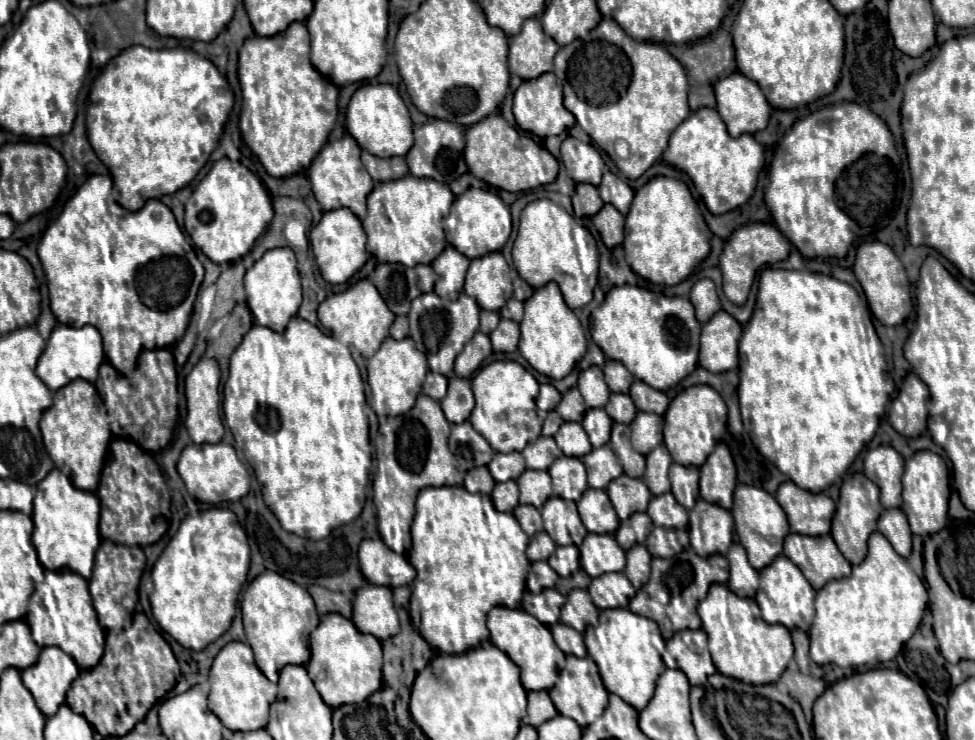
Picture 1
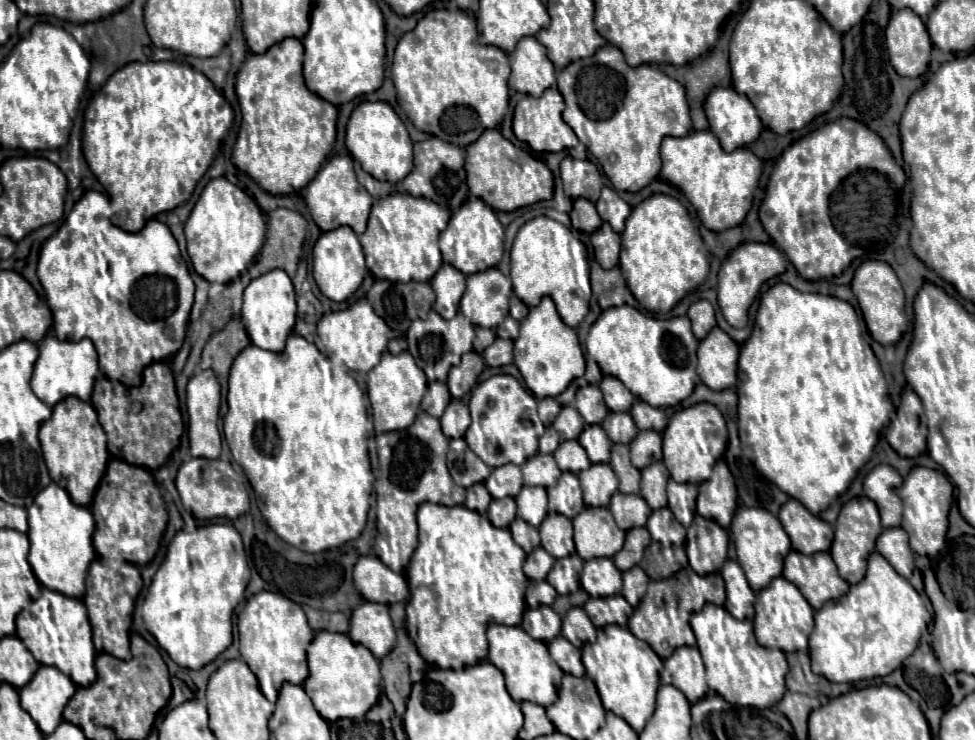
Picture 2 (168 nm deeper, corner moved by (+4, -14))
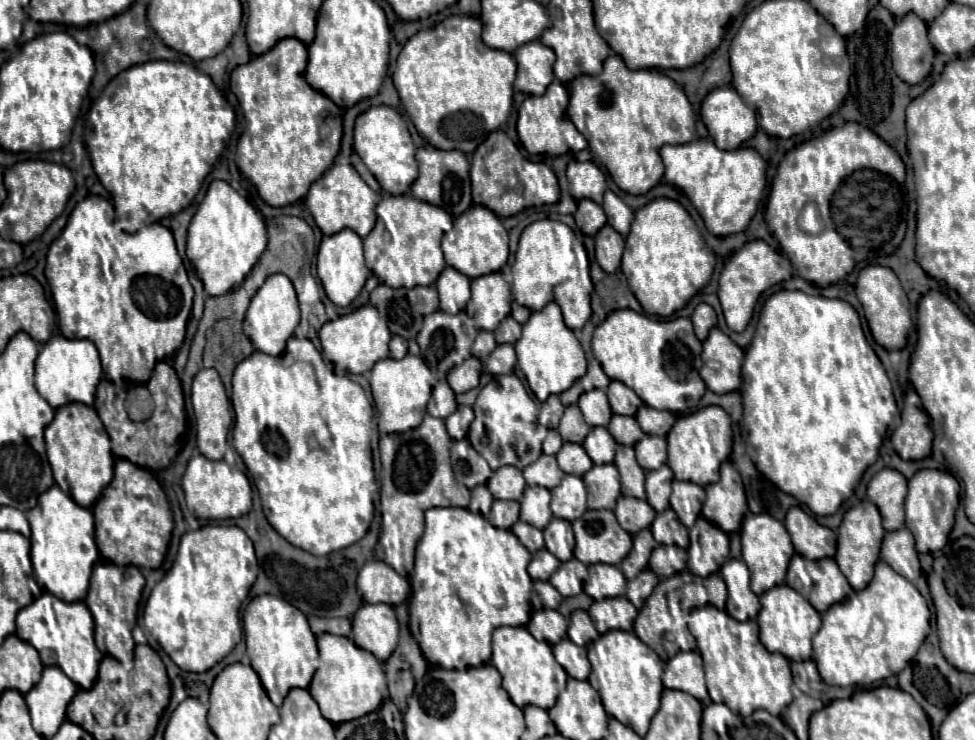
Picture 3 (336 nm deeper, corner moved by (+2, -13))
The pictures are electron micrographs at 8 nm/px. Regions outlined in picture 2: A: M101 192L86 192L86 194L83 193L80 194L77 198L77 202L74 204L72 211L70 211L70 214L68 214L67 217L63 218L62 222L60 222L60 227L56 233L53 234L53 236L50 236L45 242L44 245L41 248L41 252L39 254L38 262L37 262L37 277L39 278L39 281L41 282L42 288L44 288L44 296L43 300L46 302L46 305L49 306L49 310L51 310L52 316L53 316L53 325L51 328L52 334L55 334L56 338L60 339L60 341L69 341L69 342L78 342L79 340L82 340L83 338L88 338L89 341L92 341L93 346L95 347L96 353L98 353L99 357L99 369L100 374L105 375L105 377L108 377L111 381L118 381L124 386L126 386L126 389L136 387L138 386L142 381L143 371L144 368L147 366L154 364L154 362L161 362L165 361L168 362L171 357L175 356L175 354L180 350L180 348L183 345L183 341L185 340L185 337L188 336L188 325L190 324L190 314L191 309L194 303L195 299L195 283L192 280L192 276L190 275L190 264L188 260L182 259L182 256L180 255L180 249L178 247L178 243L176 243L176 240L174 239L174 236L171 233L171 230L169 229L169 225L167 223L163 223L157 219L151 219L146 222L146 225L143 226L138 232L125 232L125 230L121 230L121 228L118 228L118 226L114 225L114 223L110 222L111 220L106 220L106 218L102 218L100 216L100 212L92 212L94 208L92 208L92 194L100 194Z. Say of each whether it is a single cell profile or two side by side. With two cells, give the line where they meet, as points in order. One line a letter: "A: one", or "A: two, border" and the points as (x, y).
A: one

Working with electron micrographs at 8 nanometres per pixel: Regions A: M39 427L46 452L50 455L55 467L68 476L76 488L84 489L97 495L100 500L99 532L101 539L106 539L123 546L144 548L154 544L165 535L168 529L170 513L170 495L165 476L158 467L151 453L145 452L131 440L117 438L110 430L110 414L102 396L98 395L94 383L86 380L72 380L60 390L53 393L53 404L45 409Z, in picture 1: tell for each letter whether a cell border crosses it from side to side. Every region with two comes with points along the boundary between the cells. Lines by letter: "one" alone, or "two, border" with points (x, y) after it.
A: two, border (116, 437), (108, 444), (95, 492)

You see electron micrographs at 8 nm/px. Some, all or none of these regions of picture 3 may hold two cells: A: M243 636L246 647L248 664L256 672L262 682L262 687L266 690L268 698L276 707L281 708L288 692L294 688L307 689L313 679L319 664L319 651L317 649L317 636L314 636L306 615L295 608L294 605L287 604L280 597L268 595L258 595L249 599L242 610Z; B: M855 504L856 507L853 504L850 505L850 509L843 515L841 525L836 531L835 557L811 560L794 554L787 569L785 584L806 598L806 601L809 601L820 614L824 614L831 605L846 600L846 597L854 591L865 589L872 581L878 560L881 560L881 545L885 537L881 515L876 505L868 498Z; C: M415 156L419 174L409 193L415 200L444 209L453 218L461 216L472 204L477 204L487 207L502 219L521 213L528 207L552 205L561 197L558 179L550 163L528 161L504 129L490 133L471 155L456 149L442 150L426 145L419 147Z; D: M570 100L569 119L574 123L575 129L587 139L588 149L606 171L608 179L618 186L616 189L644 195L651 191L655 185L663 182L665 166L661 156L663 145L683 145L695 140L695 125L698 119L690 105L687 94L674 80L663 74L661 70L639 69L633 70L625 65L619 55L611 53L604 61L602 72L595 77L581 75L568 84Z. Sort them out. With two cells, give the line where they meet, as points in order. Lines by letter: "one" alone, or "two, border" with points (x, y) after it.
A: one
B: two, border (834, 558), (842, 575), (854, 590)
C: two, border (470, 155), (468, 173), (473, 203)
D: one

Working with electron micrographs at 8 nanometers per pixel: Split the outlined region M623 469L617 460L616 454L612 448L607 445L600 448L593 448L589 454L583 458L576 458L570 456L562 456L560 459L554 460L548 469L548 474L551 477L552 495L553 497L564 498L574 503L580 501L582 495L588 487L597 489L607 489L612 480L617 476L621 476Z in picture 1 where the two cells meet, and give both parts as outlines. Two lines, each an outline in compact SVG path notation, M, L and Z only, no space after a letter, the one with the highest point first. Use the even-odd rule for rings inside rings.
M607 445L593 448L589 454L581 459L584 467L586 467L587 482L590 488L607 489L612 480L623 473L616 454Z
M562 456L554 460L548 474L551 477L553 497L577 503L589 487L586 467L580 458Z

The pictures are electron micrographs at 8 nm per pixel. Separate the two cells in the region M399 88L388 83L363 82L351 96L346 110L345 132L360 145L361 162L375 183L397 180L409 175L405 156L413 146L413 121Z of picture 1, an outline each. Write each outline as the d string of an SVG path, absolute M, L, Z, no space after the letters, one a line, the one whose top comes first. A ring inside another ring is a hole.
M363 82L351 96L345 114L344 129L356 139L363 151L379 157L405 157L412 148L413 121L398 89L388 83Z
M362 150L361 162L375 183L397 180L409 175L405 157L379 157Z

